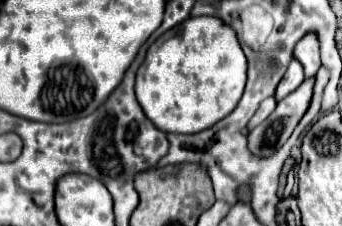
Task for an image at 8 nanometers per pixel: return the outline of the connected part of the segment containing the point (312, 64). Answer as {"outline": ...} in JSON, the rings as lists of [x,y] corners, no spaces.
{"outline":[[[315,32],[305,34],[303,40],[299,40],[295,44],[295,58],[301,60],[301,64],[305,68],[305,76],[317,74],[321,60],[319,60],[319,38]]]}

